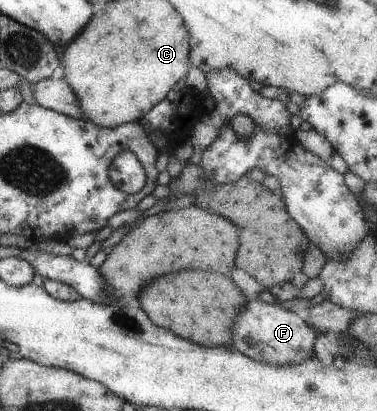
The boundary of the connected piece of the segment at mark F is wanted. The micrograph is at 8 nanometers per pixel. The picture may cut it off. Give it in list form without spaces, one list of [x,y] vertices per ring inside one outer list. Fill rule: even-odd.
[[[251,298],[241,313],[235,317],[235,331],[231,348],[243,355],[273,365],[297,365],[307,357],[315,357],[314,343],[318,334],[306,325],[303,314],[287,311],[279,304],[269,304],[261,299]]]

